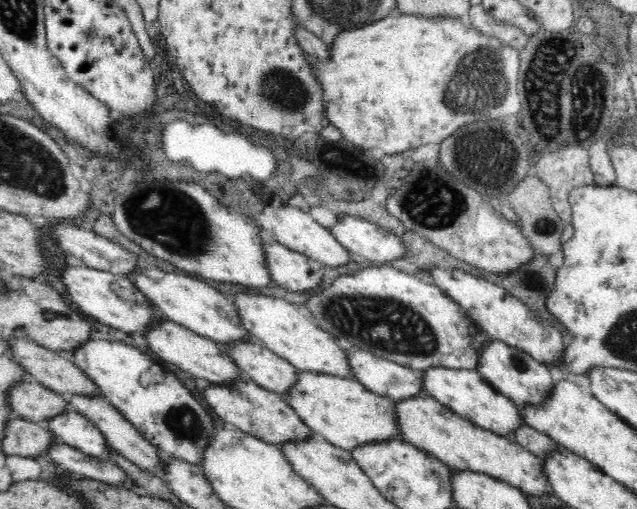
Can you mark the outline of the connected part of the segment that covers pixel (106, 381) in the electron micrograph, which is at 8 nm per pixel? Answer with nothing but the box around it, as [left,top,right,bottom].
[69,335,216,464]

